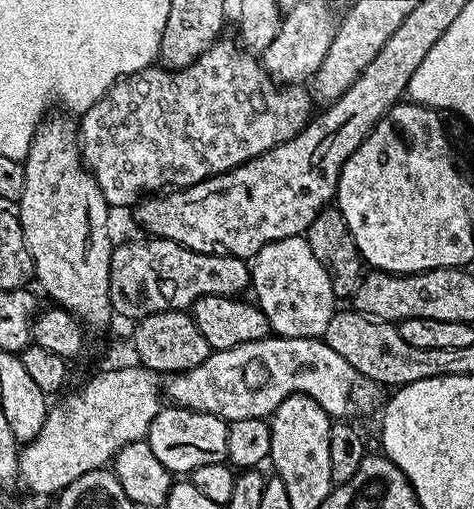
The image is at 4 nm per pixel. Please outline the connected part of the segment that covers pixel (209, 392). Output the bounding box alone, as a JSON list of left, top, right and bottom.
[164,335,384,422]

